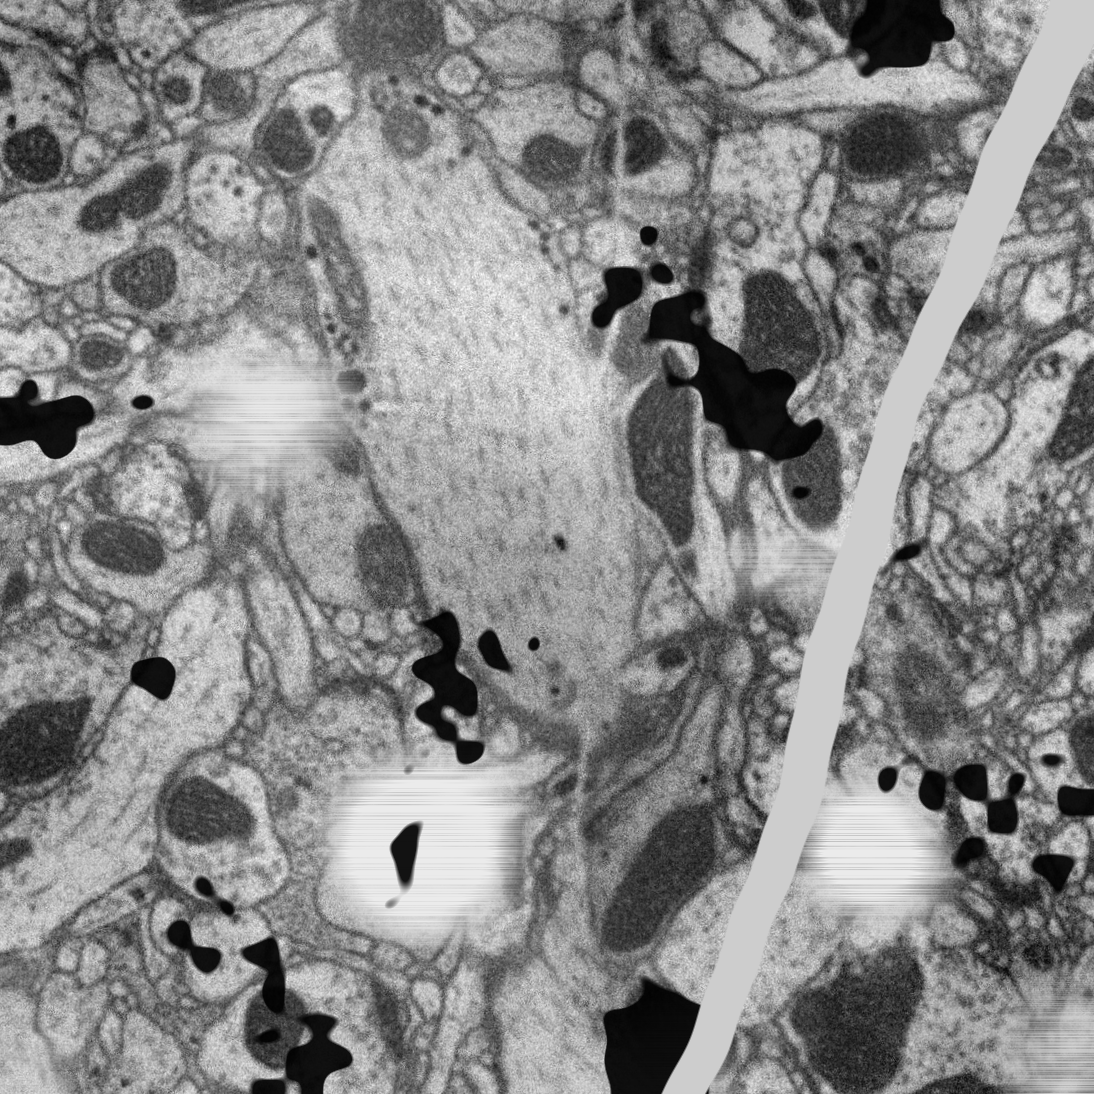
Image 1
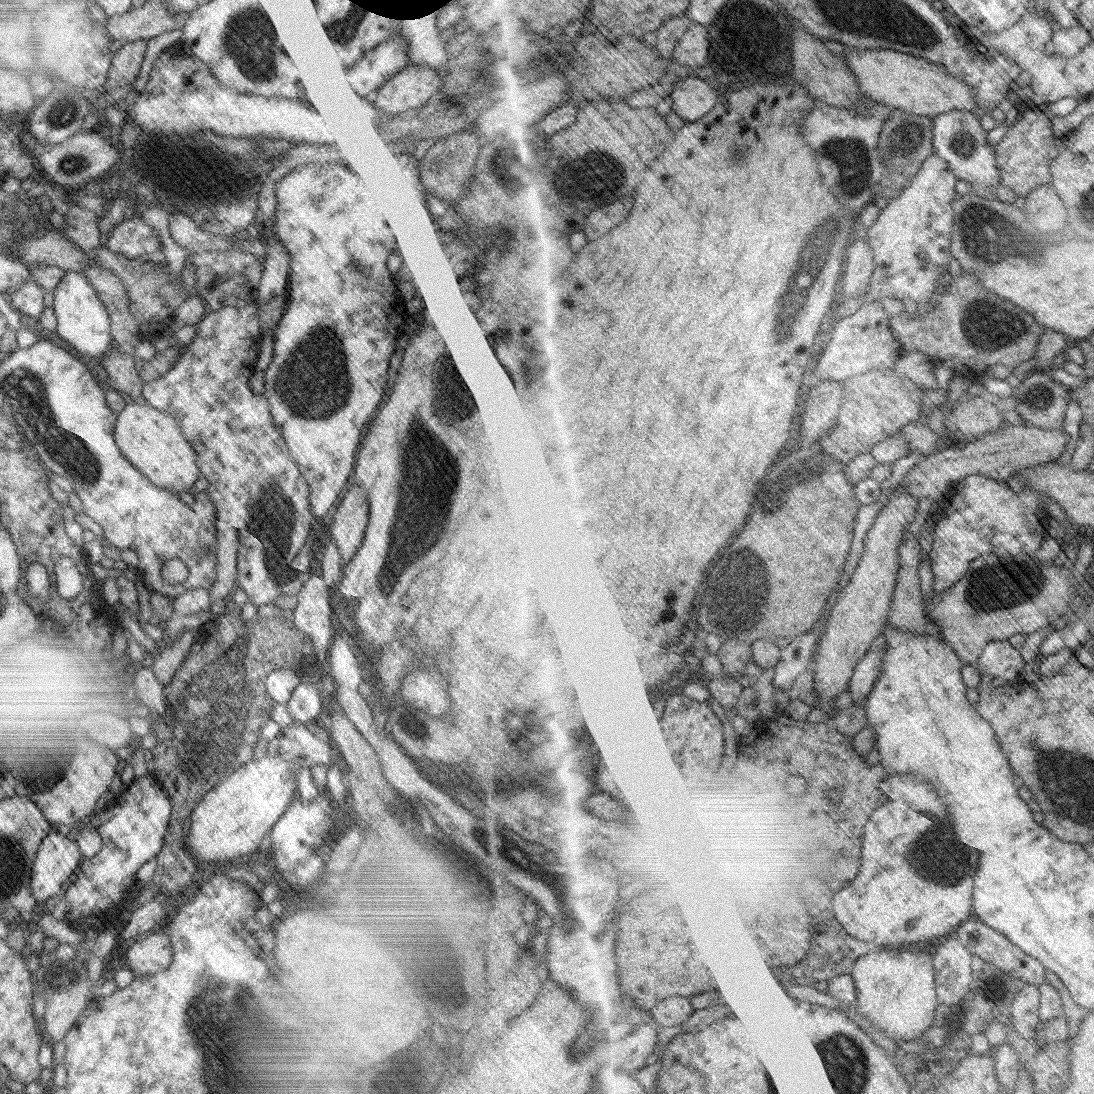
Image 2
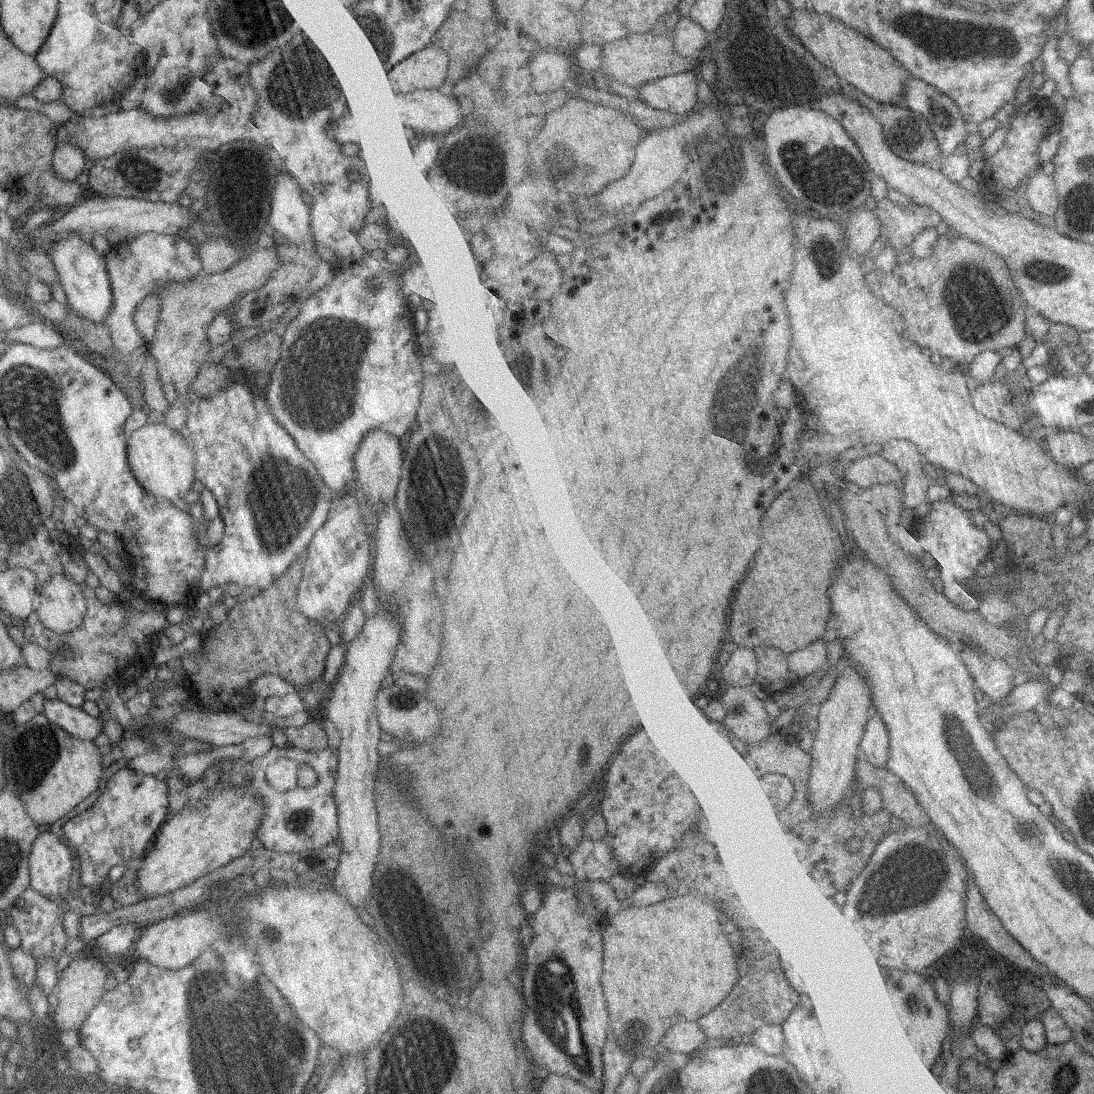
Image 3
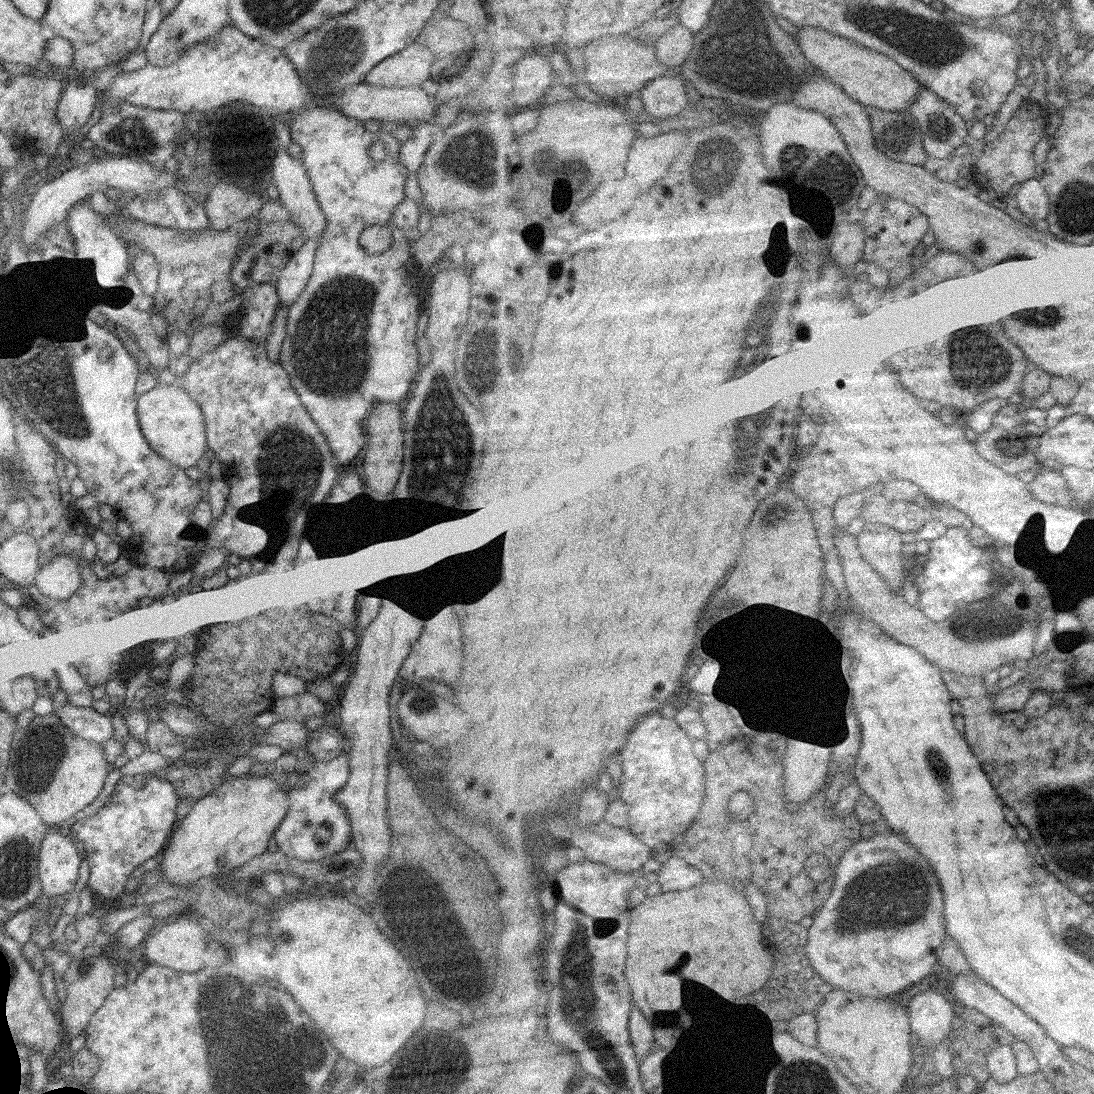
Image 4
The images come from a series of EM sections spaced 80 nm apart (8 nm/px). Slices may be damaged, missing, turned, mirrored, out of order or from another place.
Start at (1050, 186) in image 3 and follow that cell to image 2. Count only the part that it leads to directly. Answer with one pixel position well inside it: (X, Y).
(1046, 211)

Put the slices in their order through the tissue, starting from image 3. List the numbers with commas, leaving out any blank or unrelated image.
3, 4, 1, 2

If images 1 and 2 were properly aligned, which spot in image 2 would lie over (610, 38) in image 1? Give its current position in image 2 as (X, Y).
(536, 51)

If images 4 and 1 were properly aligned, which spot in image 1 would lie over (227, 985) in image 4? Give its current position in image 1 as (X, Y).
(896, 957)

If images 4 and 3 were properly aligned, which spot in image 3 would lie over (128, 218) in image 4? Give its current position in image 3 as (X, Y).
(123, 258)

